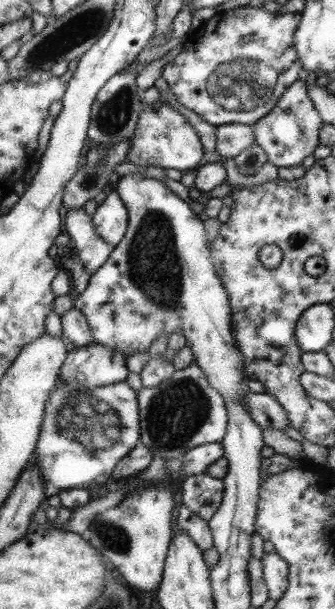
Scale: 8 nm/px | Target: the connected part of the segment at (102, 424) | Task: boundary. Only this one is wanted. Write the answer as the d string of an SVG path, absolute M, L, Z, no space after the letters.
M126 380L86 391L70 389L62 381L56 382L54 391L46 400L38 441L30 460L30 464L43 476L45 498L57 495L62 489L88 490L108 480L115 465L138 444L140 433L137 405L137 393L131 390Z

